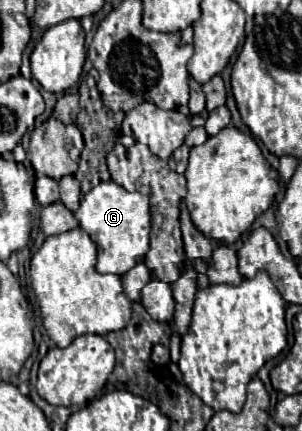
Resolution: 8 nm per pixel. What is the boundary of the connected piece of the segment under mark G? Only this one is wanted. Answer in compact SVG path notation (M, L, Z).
M113 180L99 182L81 198L81 208L75 212L79 226L97 244L97 270L101 274L123 276L139 264L149 250L149 198L139 192L127 192Z

